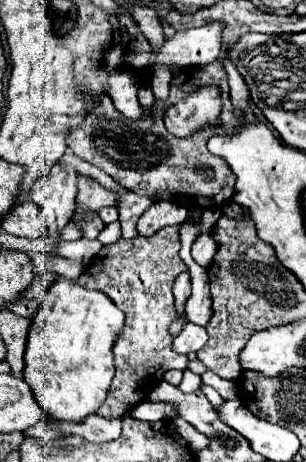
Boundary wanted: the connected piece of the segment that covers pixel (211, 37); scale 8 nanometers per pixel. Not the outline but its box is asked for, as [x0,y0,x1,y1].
[124,23,222,67]

